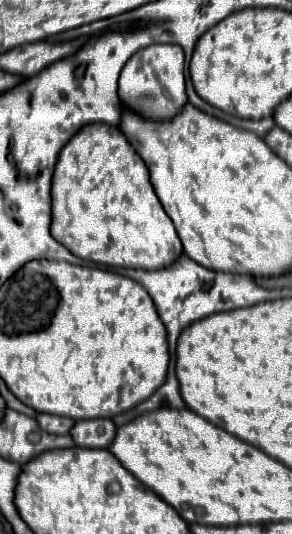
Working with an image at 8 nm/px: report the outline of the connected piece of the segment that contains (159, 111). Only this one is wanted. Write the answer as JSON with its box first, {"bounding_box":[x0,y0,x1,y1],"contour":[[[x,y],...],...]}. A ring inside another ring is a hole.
{"bounding_box":[118,44,188,122],"contour":[[[152,44],[128,60],[120,72],[118,80],[120,104],[148,122],[166,122],[184,110],[188,104],[186,86],[184,86],[184,52],[180,46]]]}

